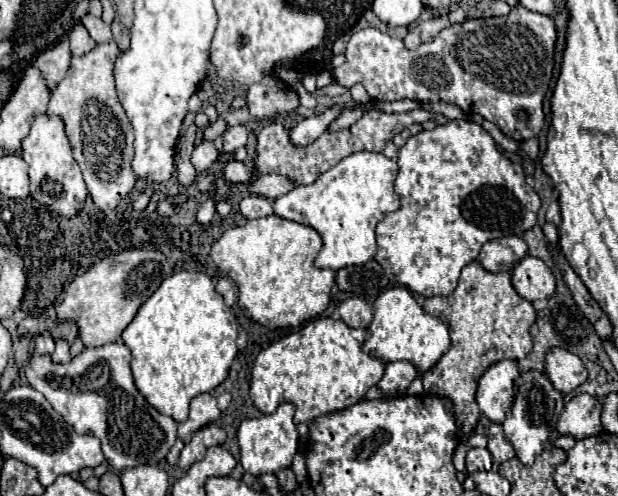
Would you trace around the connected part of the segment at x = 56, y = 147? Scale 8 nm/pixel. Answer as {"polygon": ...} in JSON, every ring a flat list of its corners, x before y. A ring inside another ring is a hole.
{"polygon":[[54,114,36,116,28,136,22,140,22,158,28,164,28,172,30,172,30,194,38,202,54,208,58,214,62,214,66,218,72,218,84,206,88,190,86,190,82,174,80,174,80,168,76,166,76,162,72,158,72,148,66,138,66,132,64,132,64,120,60,116,54,116],[48,178,62,184,60,196,52,196,42,190,42,182]]}

